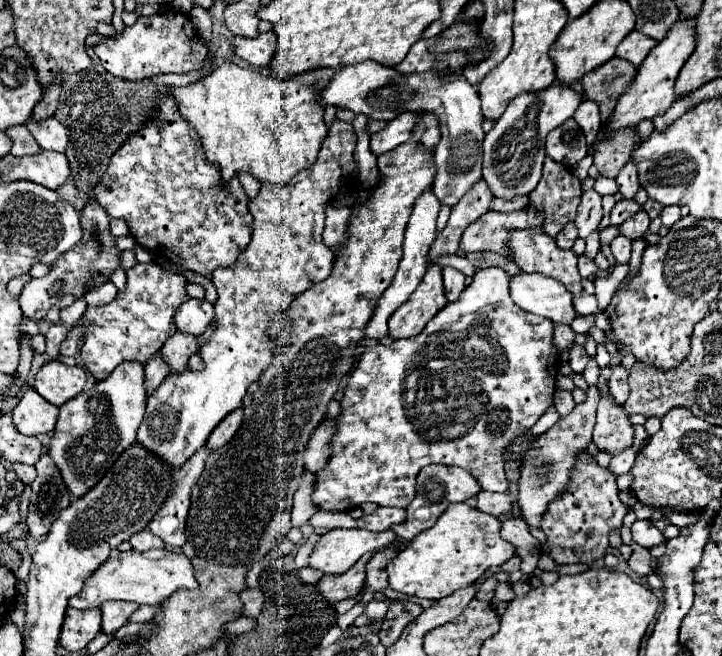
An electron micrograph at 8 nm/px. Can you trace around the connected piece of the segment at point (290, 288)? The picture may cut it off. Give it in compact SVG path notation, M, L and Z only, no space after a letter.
M335 118L315 164L307 170L299 170L287 186L263 182L259 194L249 200L253 238L243 254L239 254L235 266L219 268L213 274L217 288L215 328L209 342L199 350L205 368L169 374L149 396L147 412L137 432L137 442L167 464L175 468L183 466L183 462L207 442L211 430L229 412L241 406L249 384L259 380L275 354L279 354L279 346L267 332L273 318L285 314L301 292L331 274L335 258L321 238L325 208L337 192L357 186L357 164L353 160L355 142L353 126Z

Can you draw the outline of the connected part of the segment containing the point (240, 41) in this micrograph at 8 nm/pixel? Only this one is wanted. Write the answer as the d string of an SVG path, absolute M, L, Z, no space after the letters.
M269 30L265 34L259 34L257 38L241 38L235 36L233 40L235 54L247 60L253 66L269 66L269 60L277 52L277 38L275 32Z

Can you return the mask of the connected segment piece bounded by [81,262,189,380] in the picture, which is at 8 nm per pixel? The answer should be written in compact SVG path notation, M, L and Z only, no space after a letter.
M135 264L127 270L127 288L117 294L117 298L107 306L89 306L81 322L89 324L83 344L81 344L81 358L85 366L93 372L97 380L105 380L115 366L125 360L147 362L163 342L177 330L175 328L175 312L177 308L189 300L185 292L187 280L181 274L173 274L151 264Z

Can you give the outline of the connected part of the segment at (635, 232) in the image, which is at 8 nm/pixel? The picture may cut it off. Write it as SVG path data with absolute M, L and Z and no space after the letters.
M639 210L637 214L633 214L627 222L619 224L619 234L635 240L635 238L643 238L643 234L647 232L649 226L649 216L645 210Z

